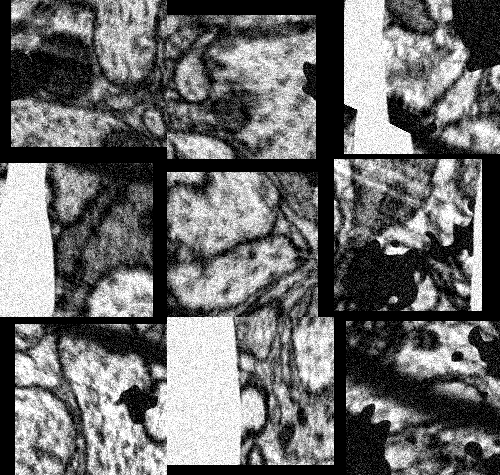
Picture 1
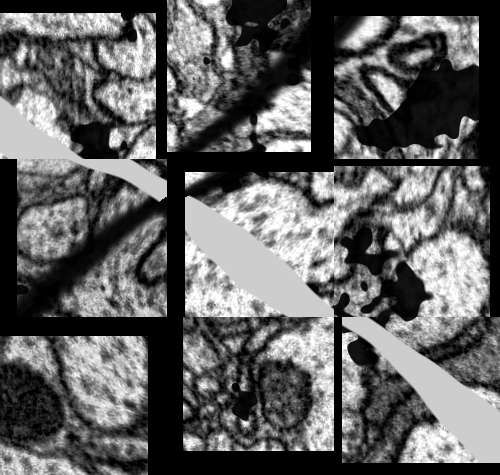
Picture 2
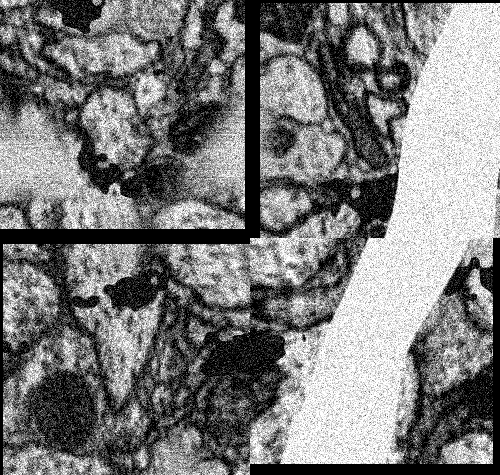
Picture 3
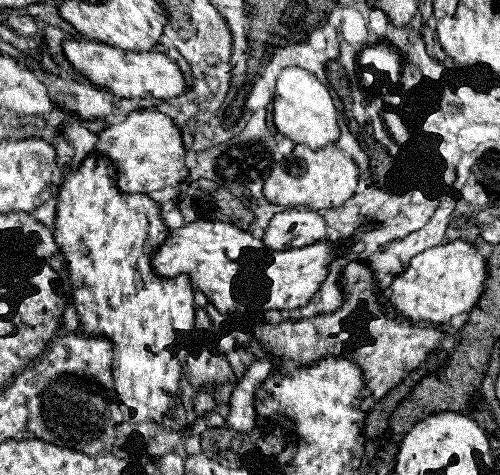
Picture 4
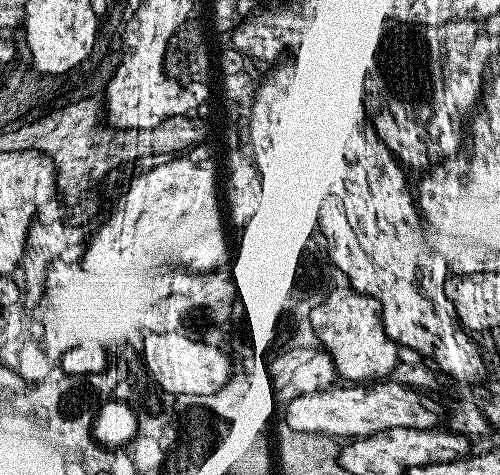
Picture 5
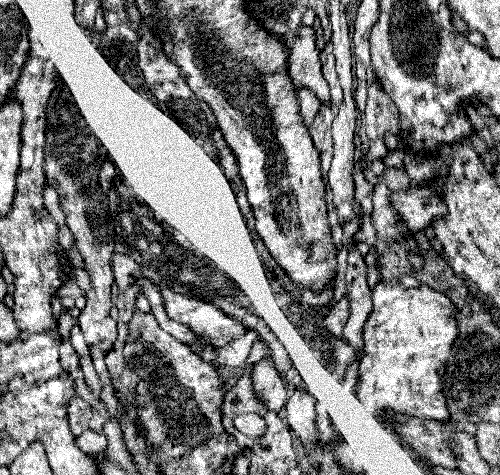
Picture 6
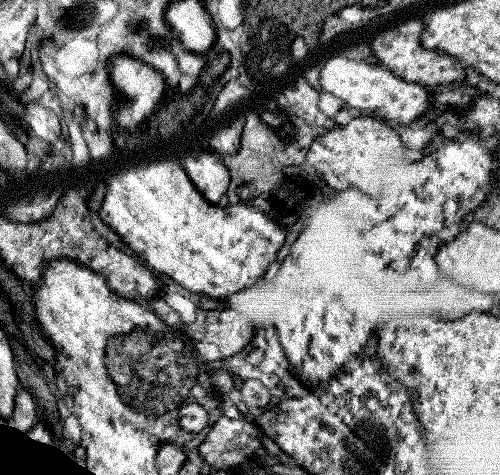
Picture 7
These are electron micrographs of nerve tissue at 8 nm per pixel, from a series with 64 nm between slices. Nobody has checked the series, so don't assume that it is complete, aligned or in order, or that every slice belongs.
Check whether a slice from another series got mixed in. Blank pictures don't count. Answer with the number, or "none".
6

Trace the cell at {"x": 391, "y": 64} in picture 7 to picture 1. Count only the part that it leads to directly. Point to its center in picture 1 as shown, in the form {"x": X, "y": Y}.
{"x": 243, "y": 205}

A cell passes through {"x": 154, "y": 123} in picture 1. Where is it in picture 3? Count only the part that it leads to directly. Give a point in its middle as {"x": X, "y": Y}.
{"x": 141, "y": 457}

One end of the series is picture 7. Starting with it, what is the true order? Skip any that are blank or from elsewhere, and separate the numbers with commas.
7, 5, 3, 2, 4, 1

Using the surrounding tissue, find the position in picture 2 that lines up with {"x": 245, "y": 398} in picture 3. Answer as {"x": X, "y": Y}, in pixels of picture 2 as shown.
{"x": 282, "y": 381}

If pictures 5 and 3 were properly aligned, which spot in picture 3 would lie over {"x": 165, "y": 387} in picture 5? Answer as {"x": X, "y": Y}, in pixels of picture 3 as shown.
{"x": 318, "y": 67}

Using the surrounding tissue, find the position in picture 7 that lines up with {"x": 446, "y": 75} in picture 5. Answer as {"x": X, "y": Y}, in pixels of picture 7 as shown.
{"x": 400, "y": 450}

